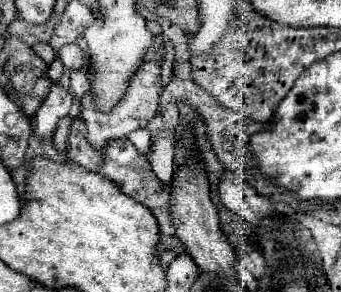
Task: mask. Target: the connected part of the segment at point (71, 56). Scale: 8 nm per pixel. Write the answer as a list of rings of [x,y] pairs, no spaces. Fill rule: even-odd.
[[[65,44],[59,50],[59,58],[63,60],[63,64],[71,70],[83,70],[89,72],[89,60],[87,54],[77,46],[77,44]]]

